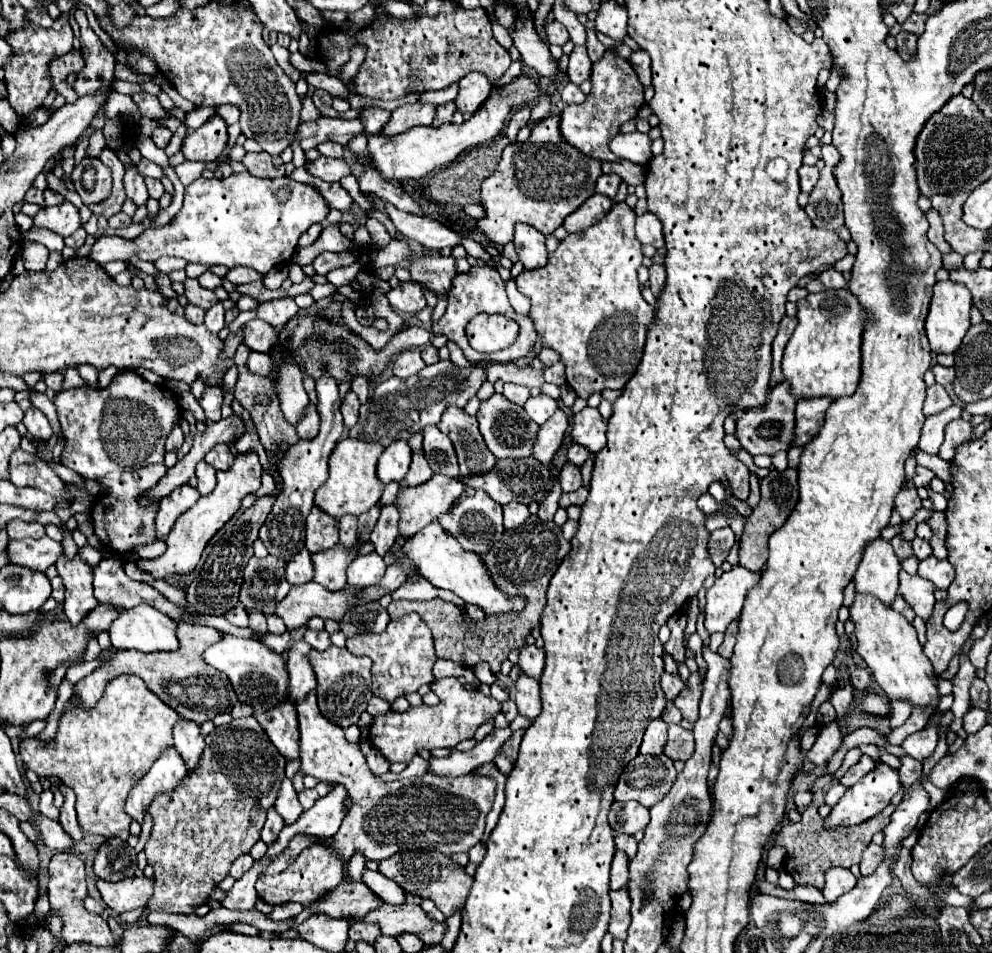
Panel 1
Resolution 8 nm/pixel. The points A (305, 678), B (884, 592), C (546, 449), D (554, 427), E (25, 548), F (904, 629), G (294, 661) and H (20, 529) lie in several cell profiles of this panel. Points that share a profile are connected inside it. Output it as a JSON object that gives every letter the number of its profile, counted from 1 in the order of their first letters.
{"A":1,"B":2,"C":3,"D":3,"E":4,"F":5,"G":1,"H":6}

